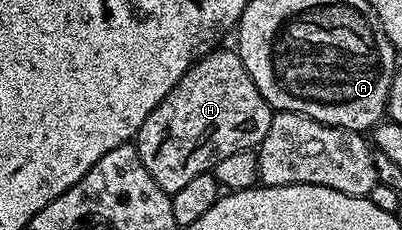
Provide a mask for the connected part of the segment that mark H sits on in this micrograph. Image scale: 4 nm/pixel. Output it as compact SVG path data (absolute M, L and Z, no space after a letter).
M232 48L212 49L194 61L183 79L167 91L159 107L147 115L135 138L139 159L147 167L147 175L172 195L195 175L210 172L219 159L227 159L235 151L256 150L267 135L267 127L271 127L274 112L247 75L240 55Z

